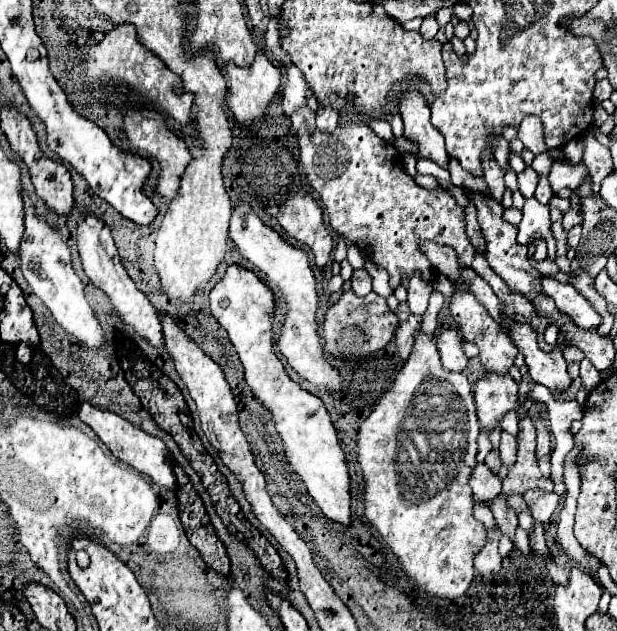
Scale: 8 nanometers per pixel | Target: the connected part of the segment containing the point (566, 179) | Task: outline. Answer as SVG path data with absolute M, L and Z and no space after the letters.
M554 163L550 169L550 185L554 191L568 187L570 191L576 191L582 181L588 177L588 169L584 163L580 165L568 165L568 163Z

